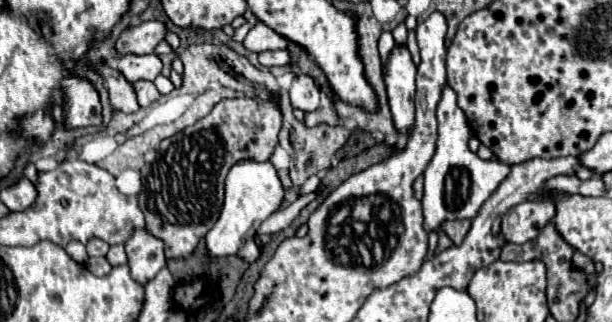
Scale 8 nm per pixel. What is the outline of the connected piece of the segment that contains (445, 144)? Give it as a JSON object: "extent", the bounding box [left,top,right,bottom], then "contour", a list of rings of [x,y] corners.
{"extent":[421,86,509,232],"contour":[[[449,86],[443,88],[443,96],[437,106],[437,120],[439,120],[437,150],[425,170],[425,194],[421,200],[425,232],[439,232],[443,222],[447,220],[475,218],[475,212],[479,212],[487,196],[491,196],[491,192],[499,188],[499,184],[507,178],[509,172],[507,164],[499,160],[481,160],[477,154],[469,150],[467,142],[471,126],[463,110],[457,106],[457,96]]]}

